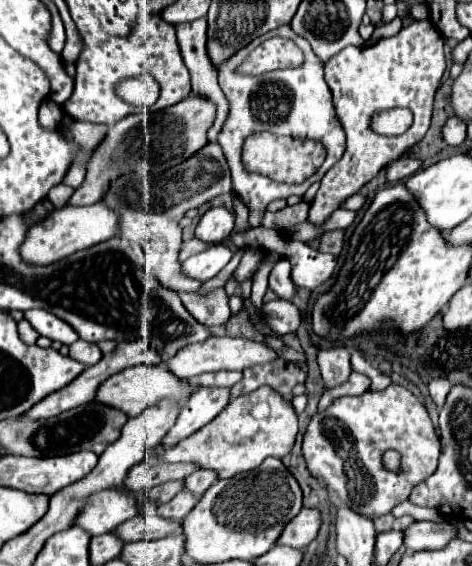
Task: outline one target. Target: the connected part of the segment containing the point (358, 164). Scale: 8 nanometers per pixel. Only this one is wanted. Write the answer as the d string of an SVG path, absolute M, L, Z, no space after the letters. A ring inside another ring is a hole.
M414 21L408 27L402 27L394 37L382 39L372 47L346 47L324 65L326 83L334 95L336 115L346 131L346 153L324 175L322 185L310 203L308 221L312 225L322 227L350 195L358 193L382 169L424 139L430 127L434 93L444 69L444 39L432 21ZM394 107L408 107L414 113L410 129L398 137L386 137L372 131L372 115Z

